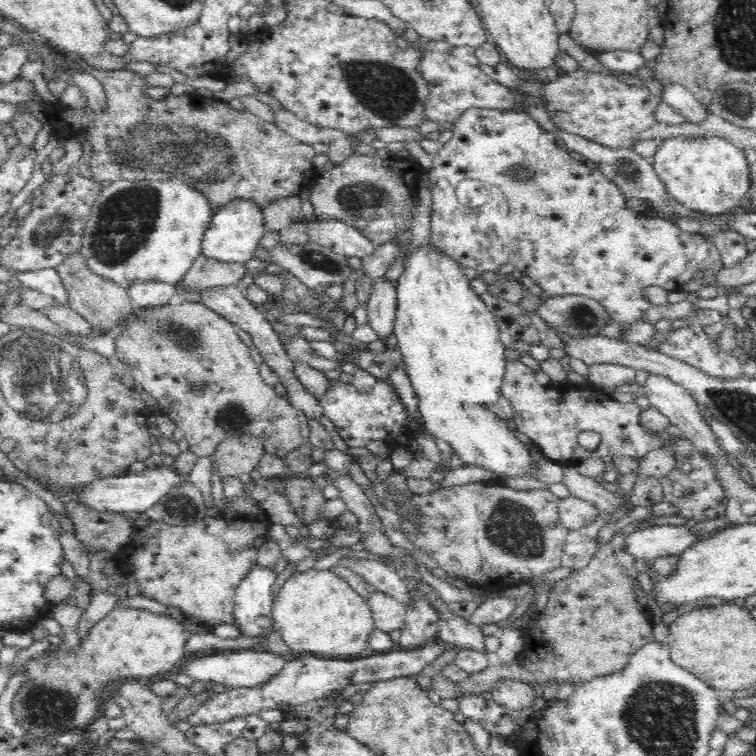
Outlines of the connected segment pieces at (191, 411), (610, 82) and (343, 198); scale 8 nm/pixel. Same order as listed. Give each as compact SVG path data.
M174 301L171 305L162 308L162 310L137 310L128 320L128 327L120 336L116 337L115 355L124 364L126 373L133 376L134 382L138 382L146 392L150 393L152 398L156 398L160 412L166 415L174 422L174 427L180 428L185 434L185 439L189 442L190 450L197 456L213 456L218 445L226 439L239 437L242 435L250 435L262 441L262 448L266 453L285 459L289 454L302 446L309 438L308 417L305 412L292 406L290 399L287 396L281 396L276 392L274 386L266 384L260 374L260 367L250 355L249 347L244 344L233 324L225 320L220 314L208 309L203 302L194 303L192 301L179 302Z
M584 69L568 73L566 76L558 77L556 81L542 85L542 106L552 119L557 130L571 135L581 136L592 142L604 144L610 148L620 148L620 146L632 147L632 140L640 130L650 128L656 124L655 111L657 105L662 101L652 95L644 87L628 85L607 75L596 74Z
M356 154L342 166L328 166L325 170L318 172L317 179L309 187L309 199L316 214L335 216L338 220L357 228L368 237L368 240L379 246L396 239L398 233L411 230L416 220L416 207L419 206L418 183L422 180L422 174L425 171L416 161L409 163L408 158L389 156L387 160L384 160L374 154Z

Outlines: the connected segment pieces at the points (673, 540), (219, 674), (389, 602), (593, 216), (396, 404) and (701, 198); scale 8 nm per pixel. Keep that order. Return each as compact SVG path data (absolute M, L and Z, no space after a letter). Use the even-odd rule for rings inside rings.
M652 526L634 530L624 536L625 553L635 562L653 563L660 558L682 555L701 537L695 537L688 526Z
M255 648L243 651L227 651L224 654L202 656L200 658L195 657L186 664L183 672L196 681L219 682L228 688L258 688L278 676L288 662L292 662L290 658L273 654L268 649L258 650Z
M377 591L366 601L378 630L389 633L404 626L407 610L394 597Z
M472 108L464 116L460 117L454 124L452 138L434 156L434 164L428 171L431 180L431 194L433 204L431 205L431 234L430 248L460 265L460 268L473 274L475 272L496 271L503 264L512 263L516 268L517 275L529 275L533 283L537 283L548 296L560 296L562 294L573 294L586 296L602 304L610 314L610 318L621 324L638 322L641 317L651 308L650 303L644 299L640 288L644 286L661 286L669 291L682 291L688 281L696 279L700 286L720 286L717 276L726 267L722 255L710 241L699 233L688 233L682 231L676 222L668 218L649 217L641 212L631 211L626 207L626 199L620 193L620 189L607 180L600 172L594 169L589 163L573 160L568 151L559 147L554 136L532 119L528 114L518 112L500 112ZM464 179L475 179L486 188L487 199L481 207L468 207L462 205L456 197L456 186Z
M339 378L332 381L332 390L319 401L347 446L366 446L371 440L379 439L395 448L397 446L395 436L401 432L409 414L390 381L377 379L370 393L362 393L352 383L344 383Z
M708 135L675 136L658 143L653 158L653 168L656 175L662 180L668 192L678 199L680 204L706 215L728 215L731 211L737 211L742 207L751 184L750 169L747 166L747 158L744 153L728 139Z

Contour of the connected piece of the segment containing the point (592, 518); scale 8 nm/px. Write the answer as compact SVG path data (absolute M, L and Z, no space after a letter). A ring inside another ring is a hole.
M574 495L567 499L559 499L557 507L559 522L568 532L592 526L596 522L597 513L589 502L580 500Z

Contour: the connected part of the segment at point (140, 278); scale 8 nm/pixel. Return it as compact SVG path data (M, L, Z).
M118 180L101 187L90 207L88 222L82 228L78 248L90 271L124 290L131 289L136 283L176 285L201 255L202 236L212 215L206 197L181 180Z

